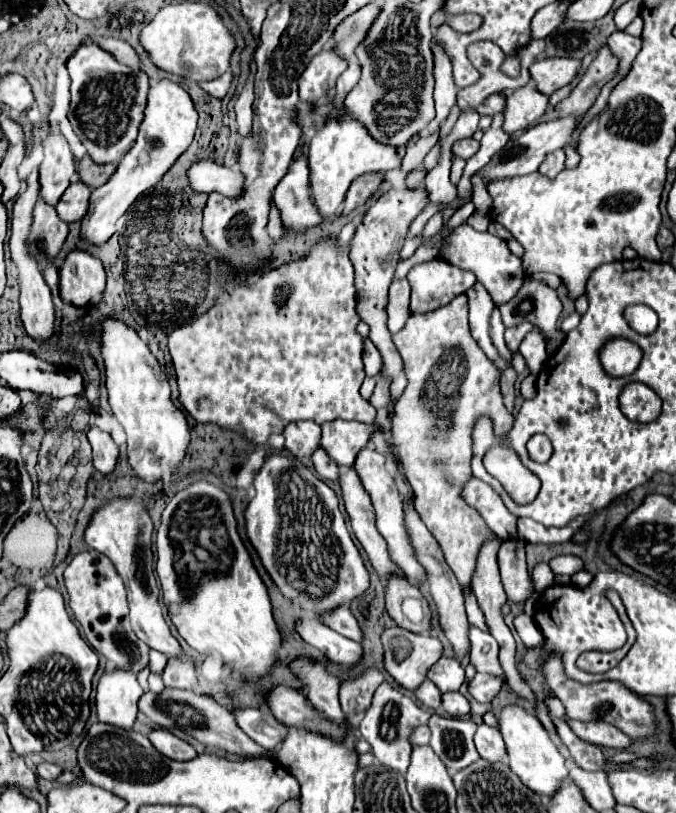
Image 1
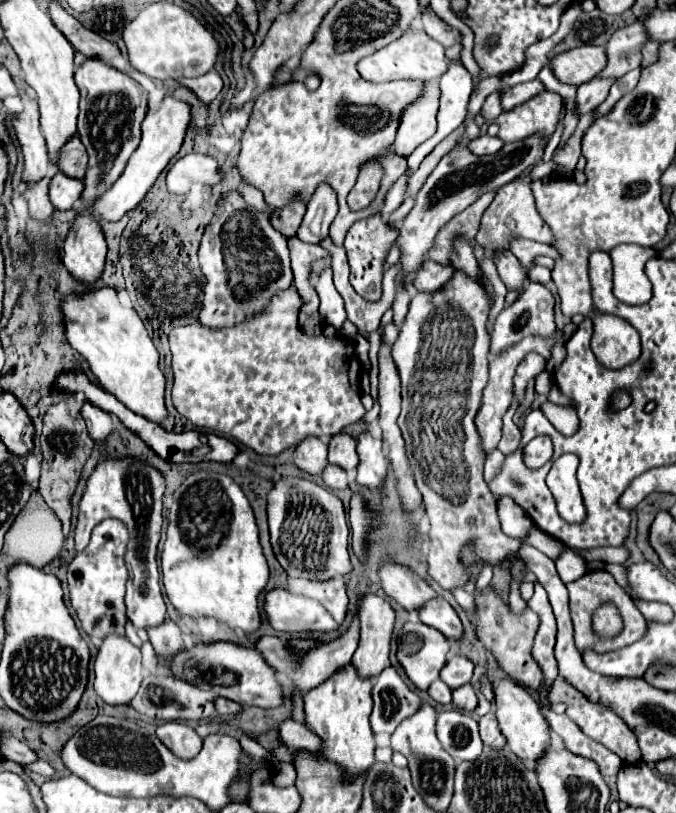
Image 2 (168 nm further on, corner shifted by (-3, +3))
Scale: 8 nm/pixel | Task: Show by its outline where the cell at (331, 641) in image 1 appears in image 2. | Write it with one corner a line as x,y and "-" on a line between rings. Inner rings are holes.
273,590
265,596
265,612
269,624
283,634
301,634
301,632
337,632
339,624
331,620
329,612
315,604
315,600
307,600
303,596
295,596
287,590

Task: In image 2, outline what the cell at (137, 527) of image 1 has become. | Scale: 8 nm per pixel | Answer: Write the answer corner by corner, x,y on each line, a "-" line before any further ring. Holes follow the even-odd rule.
135,460
101,462
87,480
87,488
79,504
79,520
75,526
77,552
87,548
91,530
101,520
117,518
127,526
129,530
129,544
125,554
125,564
129,570
127,596
125,596
127,618
135,628
143,628
143,630
159,626
167,620
165,602
159,584
159,566
157,566
157,544
159,544
161,524
163,524
163,516
161,516
163,490
165,490
163,476
149,464
137,464

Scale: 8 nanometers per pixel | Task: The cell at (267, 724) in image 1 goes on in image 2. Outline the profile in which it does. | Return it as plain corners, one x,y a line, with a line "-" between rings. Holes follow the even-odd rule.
217,698
217,714
219,714
219,716
237,716
237,714
241,714
241,712
243,712
241,704
231,702
231,700
227,700
227,698

